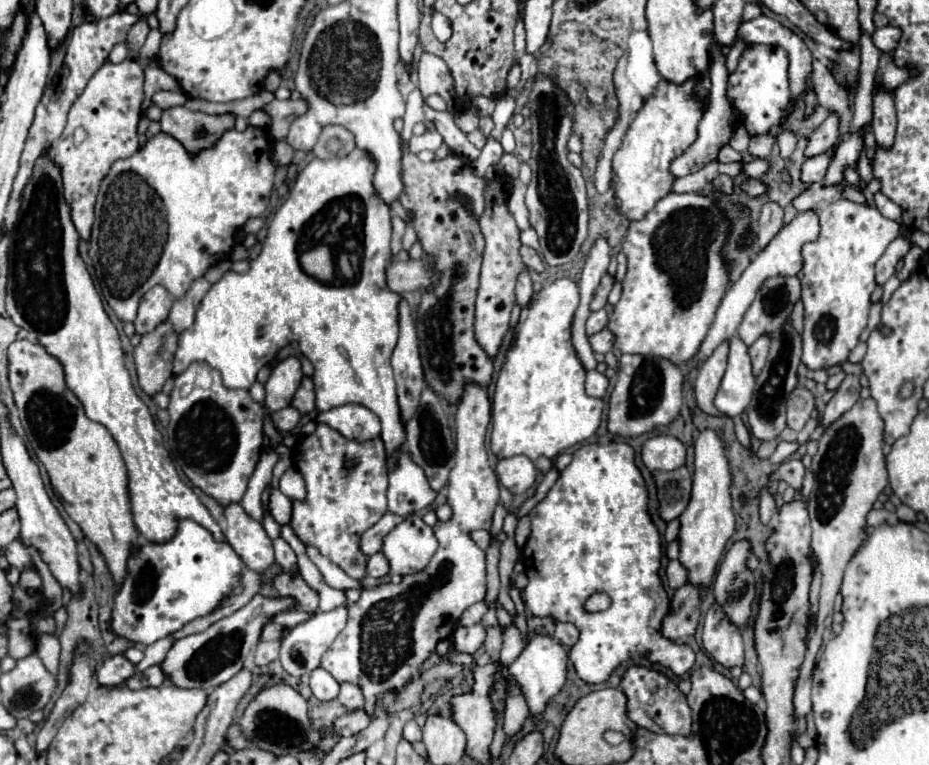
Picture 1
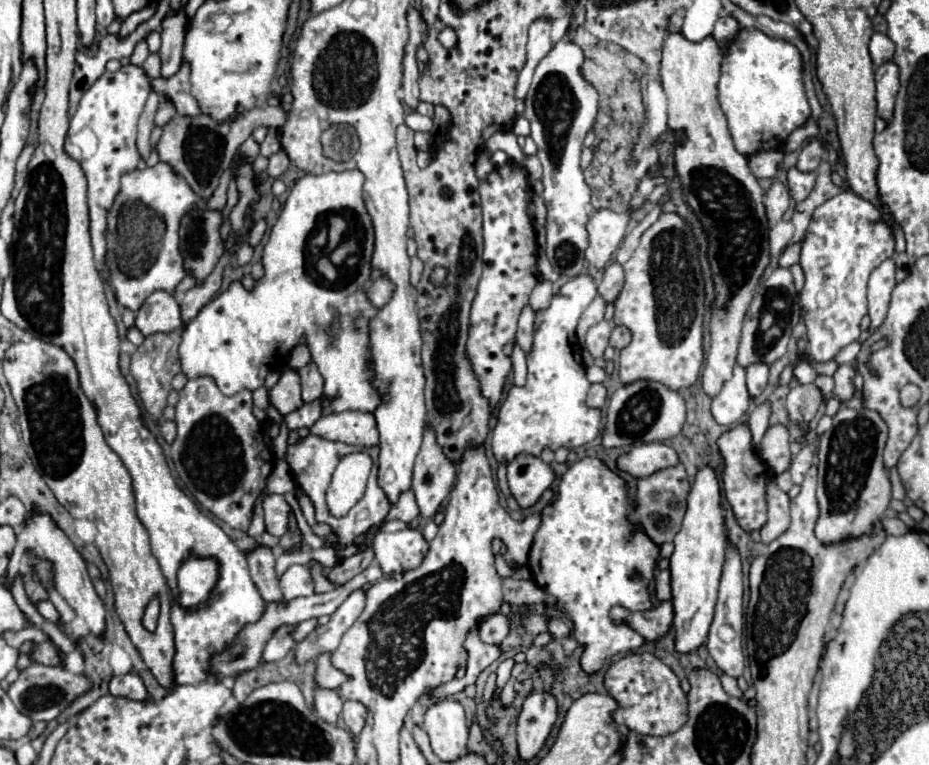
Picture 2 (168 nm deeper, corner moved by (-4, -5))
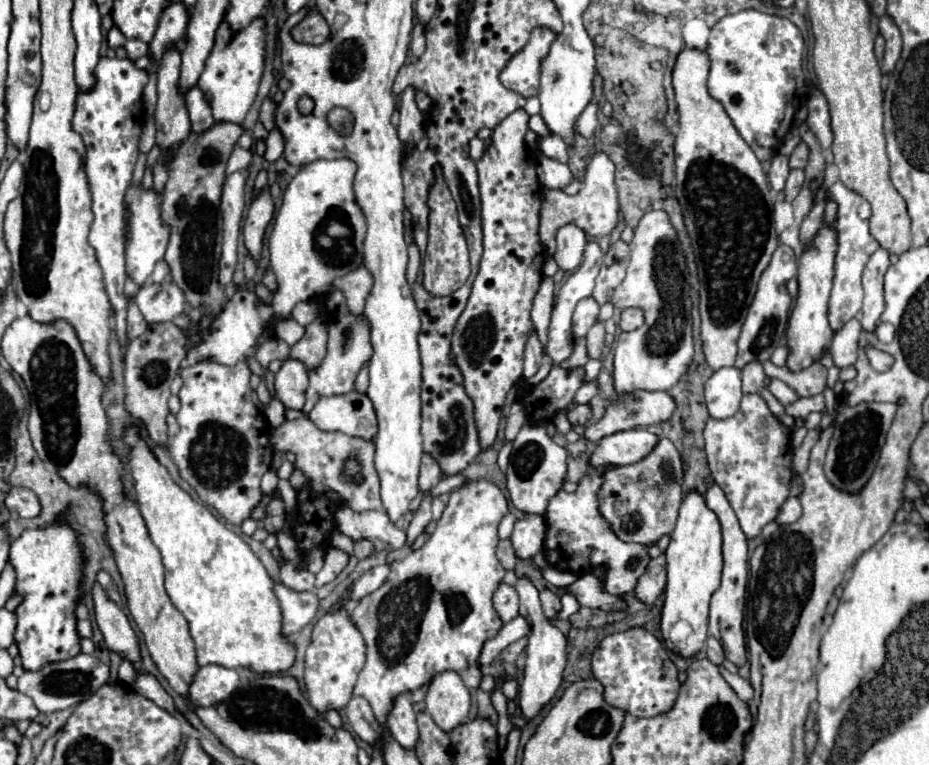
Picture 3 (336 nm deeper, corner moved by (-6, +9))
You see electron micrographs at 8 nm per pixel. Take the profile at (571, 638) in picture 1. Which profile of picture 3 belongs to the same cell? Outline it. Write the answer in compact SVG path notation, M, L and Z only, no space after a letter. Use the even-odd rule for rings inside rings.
M548 588L540 590L540 602L542 602L542 610L544 610L544 616L546 618L556 618L558 612L562 610L560 606L560 596Z

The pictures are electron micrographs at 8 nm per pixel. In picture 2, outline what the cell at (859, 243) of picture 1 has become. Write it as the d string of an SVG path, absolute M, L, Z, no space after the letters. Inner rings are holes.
M842 190L814 210L800 256L806 276L800 304L808 328L808 352L814 362L828 362L844 346L858 340L860 322L868 314L870 272L892 254L894 232L882 220L882 212L858 194Z

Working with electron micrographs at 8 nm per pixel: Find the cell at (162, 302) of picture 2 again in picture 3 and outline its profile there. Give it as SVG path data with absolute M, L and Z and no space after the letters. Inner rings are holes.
M172 282L144 284L134 300L148 324L172 322L184 310L184 294Z

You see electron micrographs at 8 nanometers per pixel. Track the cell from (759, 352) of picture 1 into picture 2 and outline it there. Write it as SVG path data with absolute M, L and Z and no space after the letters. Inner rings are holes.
M756 362L756 364L750 364L746 368L748 372L748 392L752 398L756 398L768 384L768 374L770 374L770 366L766 362Z

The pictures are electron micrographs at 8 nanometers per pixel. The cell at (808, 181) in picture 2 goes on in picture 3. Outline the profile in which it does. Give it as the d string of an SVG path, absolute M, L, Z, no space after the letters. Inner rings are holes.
M792 170L788 180L786 180L786 186L784 186L784 200L792 202L802 186L804 186L804 172L802 170Z

